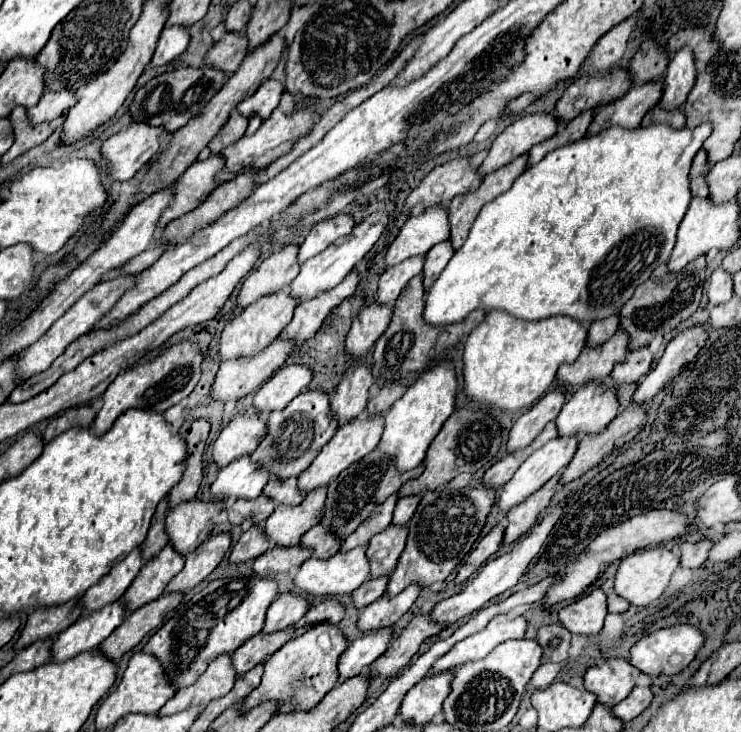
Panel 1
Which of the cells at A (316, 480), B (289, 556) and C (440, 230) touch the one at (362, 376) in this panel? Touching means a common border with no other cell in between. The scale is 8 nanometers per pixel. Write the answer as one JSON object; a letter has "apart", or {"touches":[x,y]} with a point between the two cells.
{"A":{"touches":[351,420]},"B":"apart","C":"apart"}

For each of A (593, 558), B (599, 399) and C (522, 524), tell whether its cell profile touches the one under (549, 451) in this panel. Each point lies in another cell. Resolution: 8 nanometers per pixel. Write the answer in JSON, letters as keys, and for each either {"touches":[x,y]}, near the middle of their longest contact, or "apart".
{"A":"apart","B":{"touches":[568,436]},"C":{"touches":[533,493]}}

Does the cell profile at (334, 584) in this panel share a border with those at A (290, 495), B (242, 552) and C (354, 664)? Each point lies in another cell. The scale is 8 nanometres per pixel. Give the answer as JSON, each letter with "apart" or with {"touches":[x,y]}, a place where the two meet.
{"A":"apart","B":"apart","C":"apart"}

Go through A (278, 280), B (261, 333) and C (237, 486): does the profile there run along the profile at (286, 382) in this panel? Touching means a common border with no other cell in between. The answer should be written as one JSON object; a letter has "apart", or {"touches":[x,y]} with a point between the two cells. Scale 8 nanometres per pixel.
{"A":"apart","B":"apart","C":"apart"}

